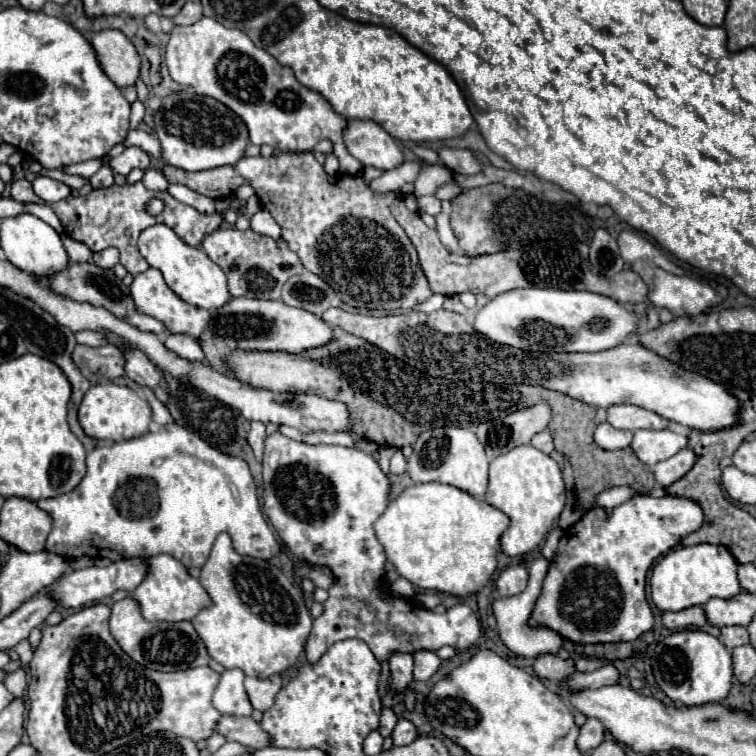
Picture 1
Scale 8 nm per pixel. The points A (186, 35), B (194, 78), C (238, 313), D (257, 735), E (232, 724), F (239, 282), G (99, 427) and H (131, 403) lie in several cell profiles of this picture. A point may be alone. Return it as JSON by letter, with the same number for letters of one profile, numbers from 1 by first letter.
{"A":1,"B":1,"C":2,"D":3,"E":3,"F":4,"G":5,"H":5}

